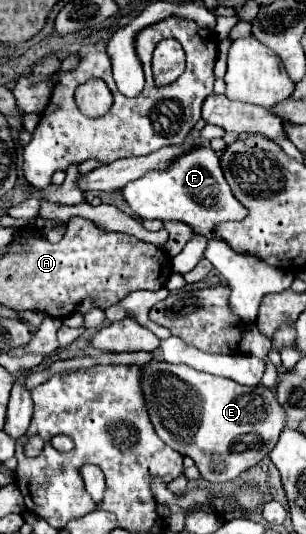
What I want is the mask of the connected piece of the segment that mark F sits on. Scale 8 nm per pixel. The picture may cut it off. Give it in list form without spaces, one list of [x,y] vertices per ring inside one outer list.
[[[198,147],[178,157],[168,171],[150,171],[142,179],[128,183],[122,195],[142,219],[182,221],[206,239],[218,239],[214,231],[220,223],[240,221],[248,215],[248,209],[234,197],[222,173],[220,159],[210,147]]]

